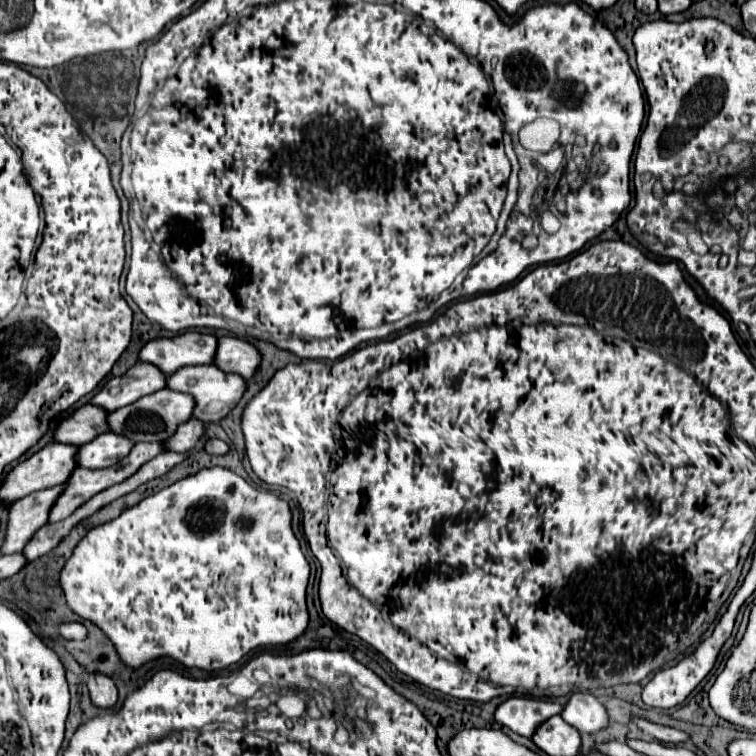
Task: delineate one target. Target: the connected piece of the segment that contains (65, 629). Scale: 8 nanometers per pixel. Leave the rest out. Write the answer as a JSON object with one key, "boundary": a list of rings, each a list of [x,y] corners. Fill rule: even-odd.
{"boundary":[[[63,623],[59,631],[65,639],[85,639],[87,637],[87,627],[83,623]]]}

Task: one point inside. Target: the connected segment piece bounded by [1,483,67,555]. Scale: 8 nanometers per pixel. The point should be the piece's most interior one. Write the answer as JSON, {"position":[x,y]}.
{"position":[27,515]}

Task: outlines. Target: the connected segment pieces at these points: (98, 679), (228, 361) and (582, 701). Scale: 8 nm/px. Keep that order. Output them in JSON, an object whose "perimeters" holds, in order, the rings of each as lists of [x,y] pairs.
{"perimeters":[[[[89,673],[87,687],[89,687],[89,693],[91,693],[91,701],[97,707],[107,709],[109,705],[117,703],[117,687],[115,687],[111,677],[107,677],[103,673]]],[[[227,335],[219,339],[215,365],[227,373],[241,373],[245,379],[251,379],[261,365],[261,353],[249,341]]],[[[575,691],[571,695],[561,717],[579,733],[599,733],[611,723],[605,705],[595,695],[583,691]]]]}

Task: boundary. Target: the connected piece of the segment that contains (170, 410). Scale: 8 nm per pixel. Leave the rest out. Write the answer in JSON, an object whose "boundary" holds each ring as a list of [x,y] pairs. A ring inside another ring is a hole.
{"boundary":[[[161,389],[153,395],[141,397],[139,401],[135,401],[127,407],[111,411],[109,425],[111,425],[111,431],[123,433],[129,439],[133,439],[135,443],[139,443],[139,441],[167,441],[177,431],[177,427],[181,423],[185,423],[193,417],[193,409],[195,409],[195,401],[187,393],[177,393],[173,389]]]}

